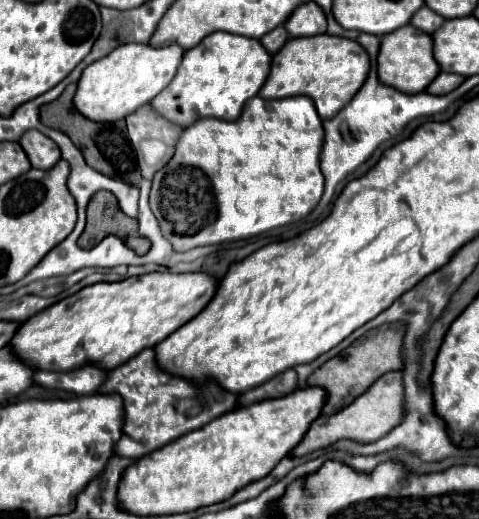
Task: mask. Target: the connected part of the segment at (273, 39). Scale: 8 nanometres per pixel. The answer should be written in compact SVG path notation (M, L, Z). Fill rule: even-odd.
M284 27L280 29L272 29L272 33L266 33L264 37L260 37L260 43L264 45L264 49L268 49L268 53L276 53L288 39L288 33Z

